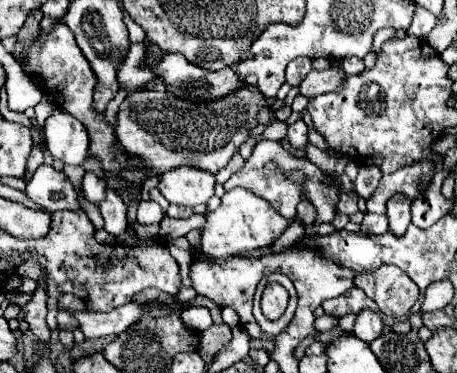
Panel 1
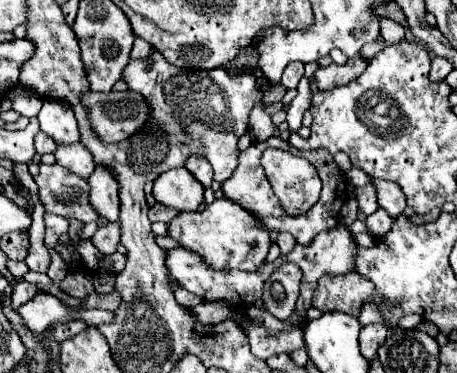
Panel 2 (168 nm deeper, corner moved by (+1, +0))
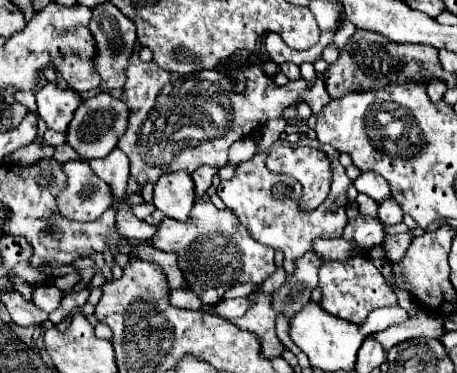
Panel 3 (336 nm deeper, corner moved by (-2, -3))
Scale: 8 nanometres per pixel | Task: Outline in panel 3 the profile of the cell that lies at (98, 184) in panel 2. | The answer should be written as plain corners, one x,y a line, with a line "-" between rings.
113,149
107,157
103,159
91,159
89,165
97,173
97,177
105,179
109,187
113,187
113,195
119,199
125,193
127,187
127,177
129,177
129,159
121,149

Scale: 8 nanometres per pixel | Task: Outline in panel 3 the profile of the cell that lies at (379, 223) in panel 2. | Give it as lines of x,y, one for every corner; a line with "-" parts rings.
389,197
389,199
385,199
385,201
379,203
379,219
385,225
397,225
397,223
401,223
403,211
401,211
399,203
393,197

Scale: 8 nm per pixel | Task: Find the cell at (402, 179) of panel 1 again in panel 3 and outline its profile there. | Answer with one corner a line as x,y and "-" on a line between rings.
359,193
357,203
359,203
359,211
361,211
363,215
377,215
377,207
379,207
379,205
377,205
371,197
367,197
367,195

